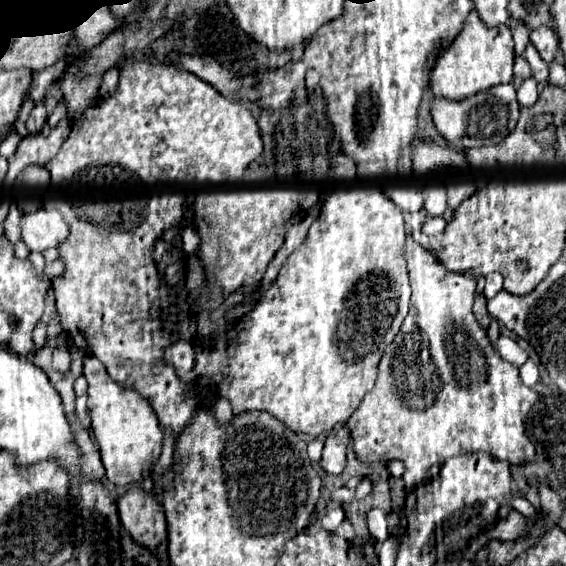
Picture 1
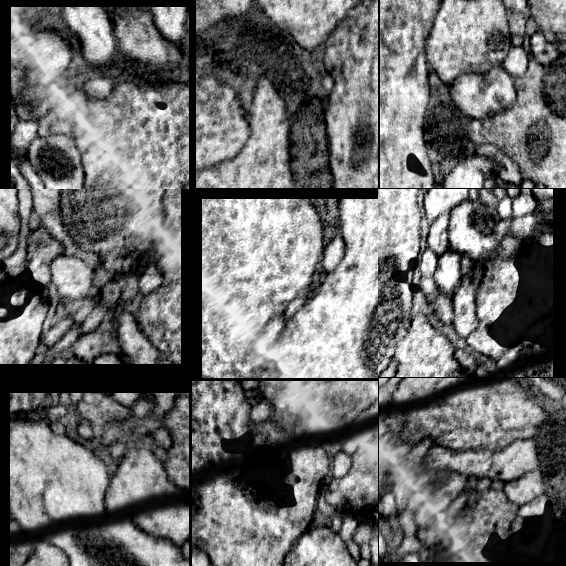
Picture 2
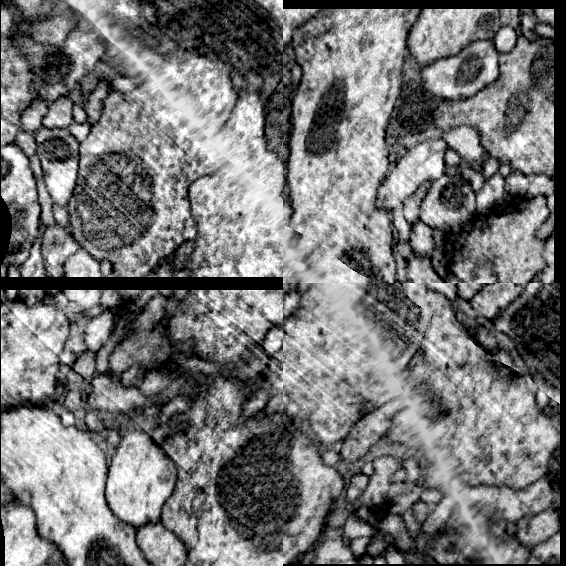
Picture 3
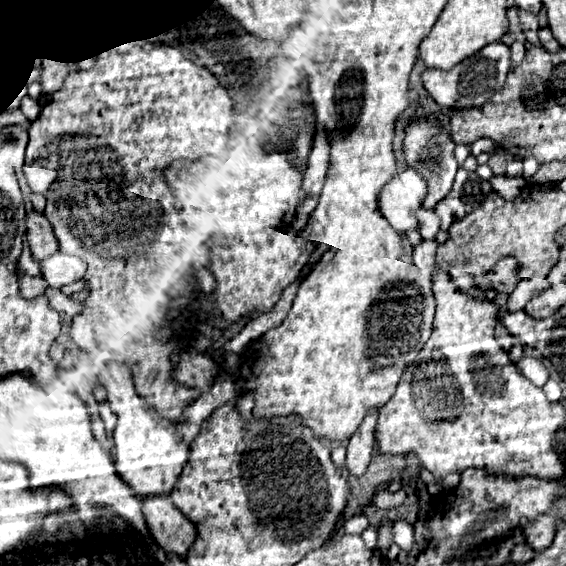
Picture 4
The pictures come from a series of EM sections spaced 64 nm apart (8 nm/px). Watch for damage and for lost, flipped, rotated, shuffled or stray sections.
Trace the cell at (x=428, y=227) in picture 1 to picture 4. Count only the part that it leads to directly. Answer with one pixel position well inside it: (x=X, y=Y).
(x=425, y=261)

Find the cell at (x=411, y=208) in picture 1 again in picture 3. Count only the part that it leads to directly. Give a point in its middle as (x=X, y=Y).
(x=426, y=163)

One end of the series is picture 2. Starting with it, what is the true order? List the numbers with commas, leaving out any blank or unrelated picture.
2, 3, 4, 1

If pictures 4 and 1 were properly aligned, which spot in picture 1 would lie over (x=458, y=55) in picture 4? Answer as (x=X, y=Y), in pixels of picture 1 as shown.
(x=471, y=93)

